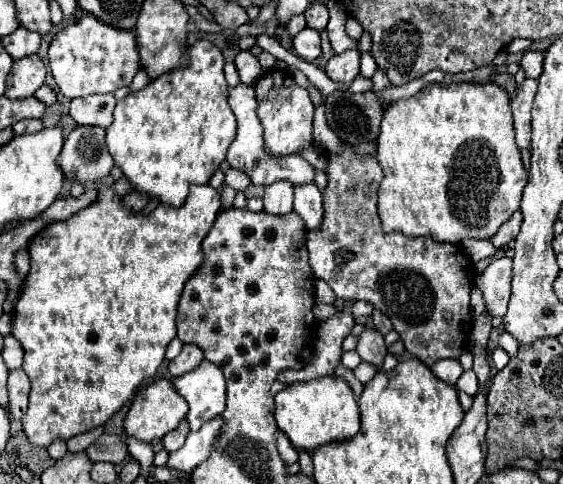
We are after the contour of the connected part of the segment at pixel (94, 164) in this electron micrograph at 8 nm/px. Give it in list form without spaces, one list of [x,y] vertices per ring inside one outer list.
[[[76,127],[64,141],[62,157],[58,157],[62,171],[82,183],[106,177],[114,161],[106,151],[104,135],[106,131],[98,127]]]

